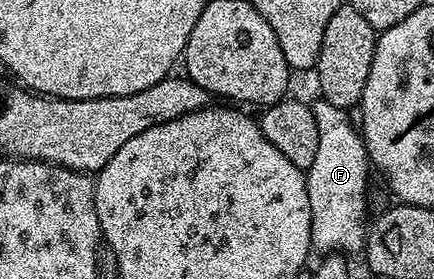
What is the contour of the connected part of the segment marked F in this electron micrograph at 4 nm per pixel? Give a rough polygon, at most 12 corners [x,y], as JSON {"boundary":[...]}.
{"boundary":[[311,103],[312,245],[366,245],[368,149],[353,115]]}

